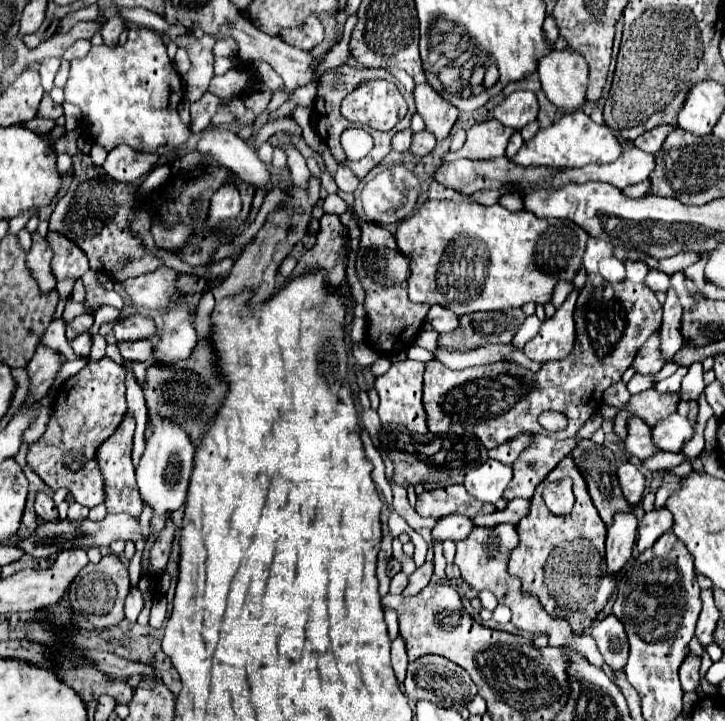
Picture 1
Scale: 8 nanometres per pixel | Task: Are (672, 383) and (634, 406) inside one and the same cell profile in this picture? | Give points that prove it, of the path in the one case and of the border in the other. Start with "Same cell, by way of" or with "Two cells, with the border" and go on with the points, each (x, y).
Two cells, with the border (655, 387), (655, 389), (662, 394), (679, 393)

